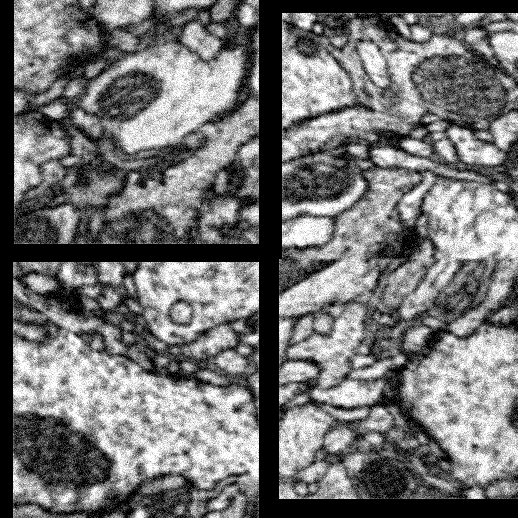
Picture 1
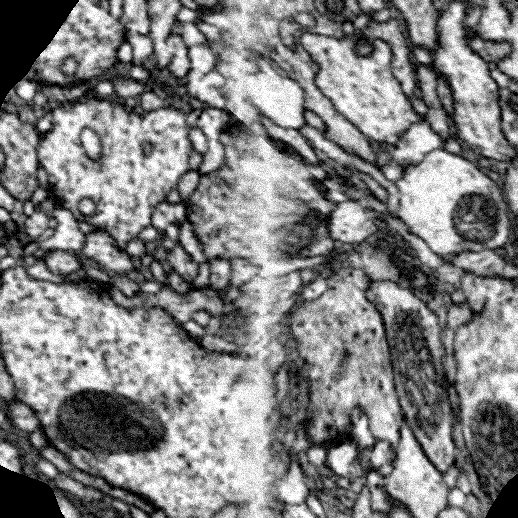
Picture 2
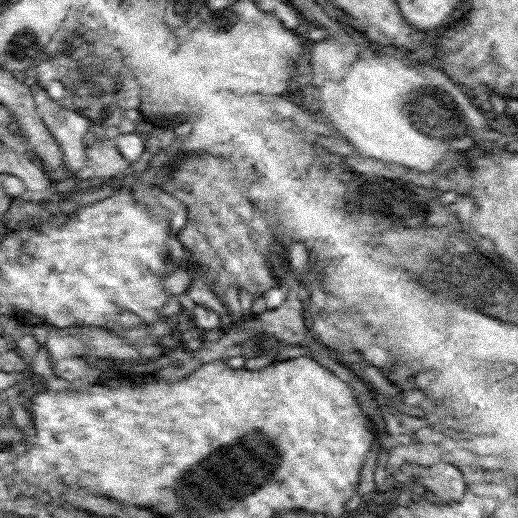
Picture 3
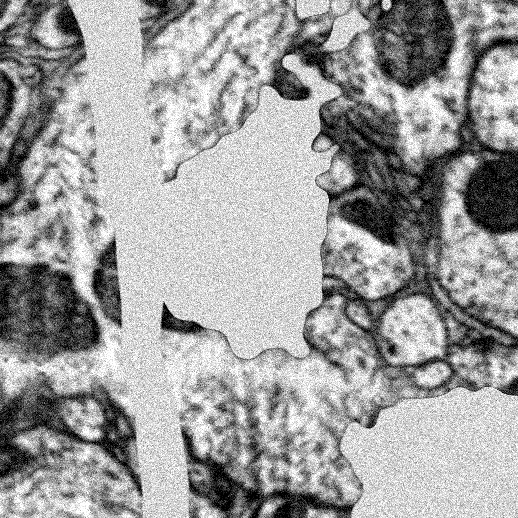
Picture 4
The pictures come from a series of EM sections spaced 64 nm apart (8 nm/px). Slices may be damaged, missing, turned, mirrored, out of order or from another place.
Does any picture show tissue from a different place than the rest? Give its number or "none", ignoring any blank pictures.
4

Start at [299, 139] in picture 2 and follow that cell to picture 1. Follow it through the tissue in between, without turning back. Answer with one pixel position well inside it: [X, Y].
[389, 158]

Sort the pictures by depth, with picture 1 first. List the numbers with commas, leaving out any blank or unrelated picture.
1, 3, 2

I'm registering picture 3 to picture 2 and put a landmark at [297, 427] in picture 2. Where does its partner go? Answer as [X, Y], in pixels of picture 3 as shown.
[382, 392]

